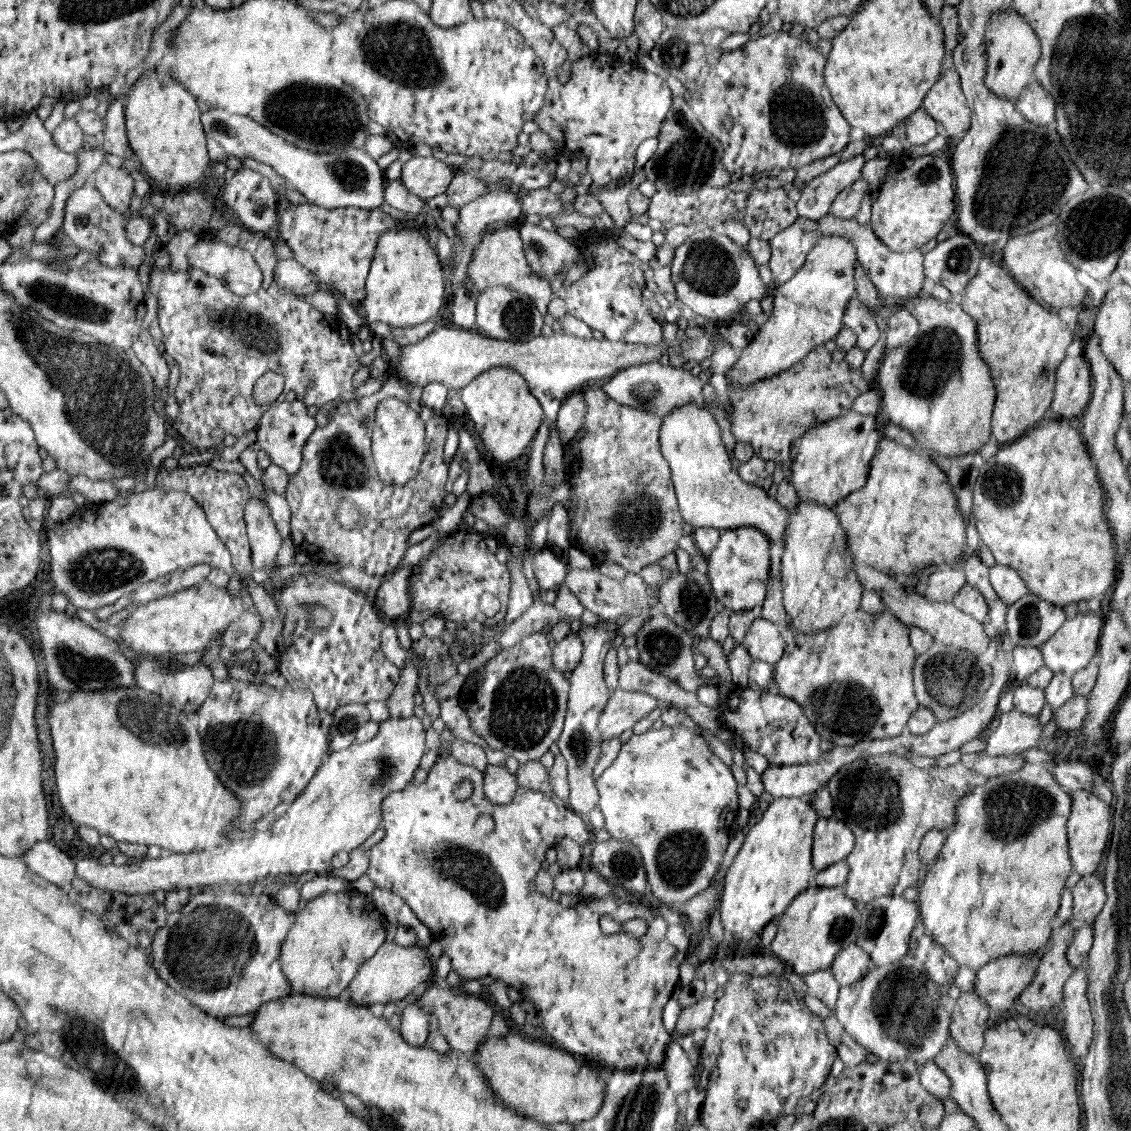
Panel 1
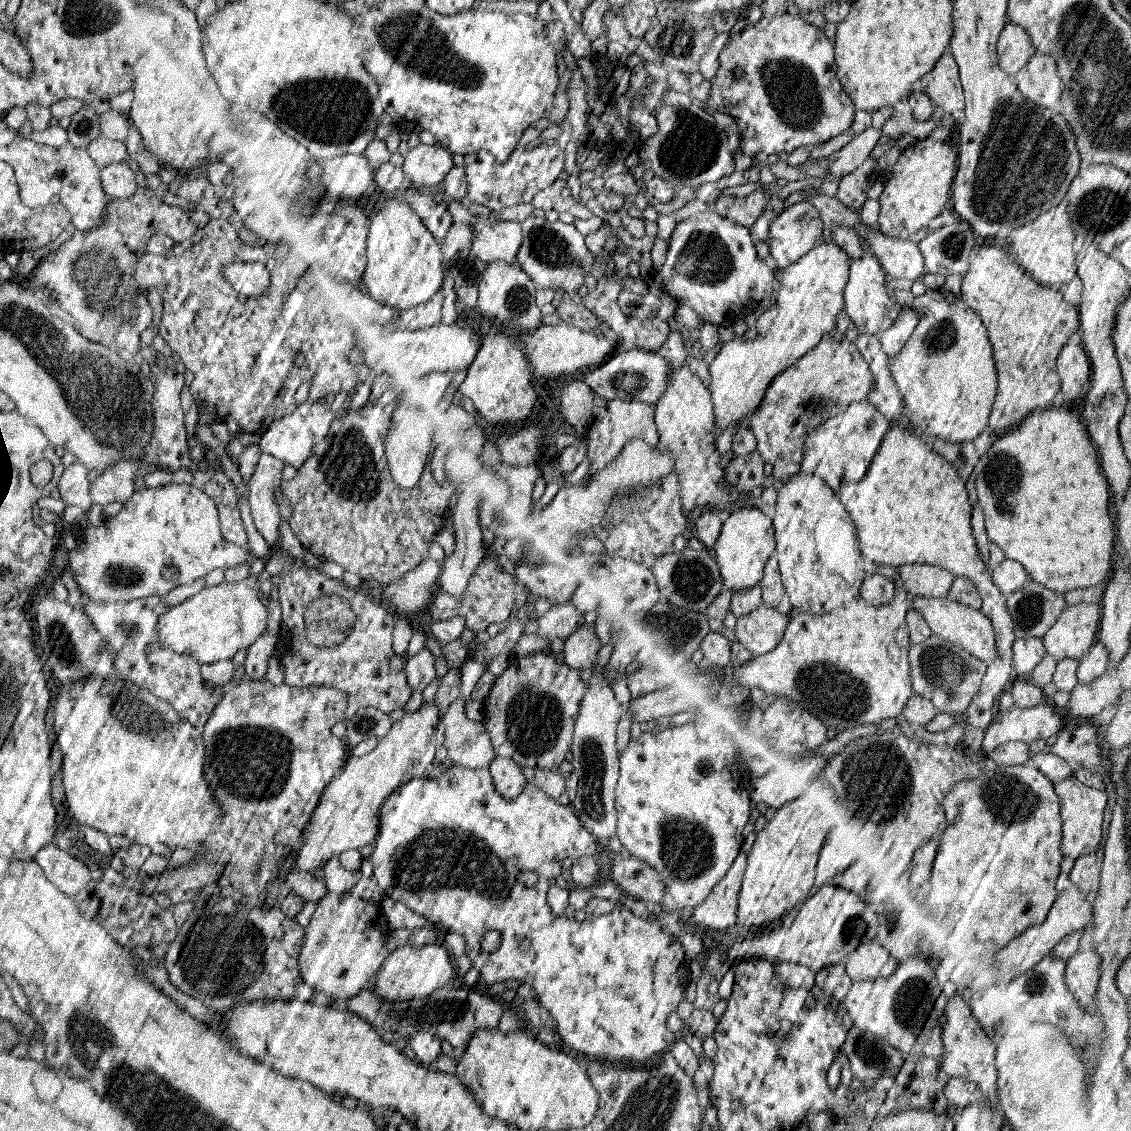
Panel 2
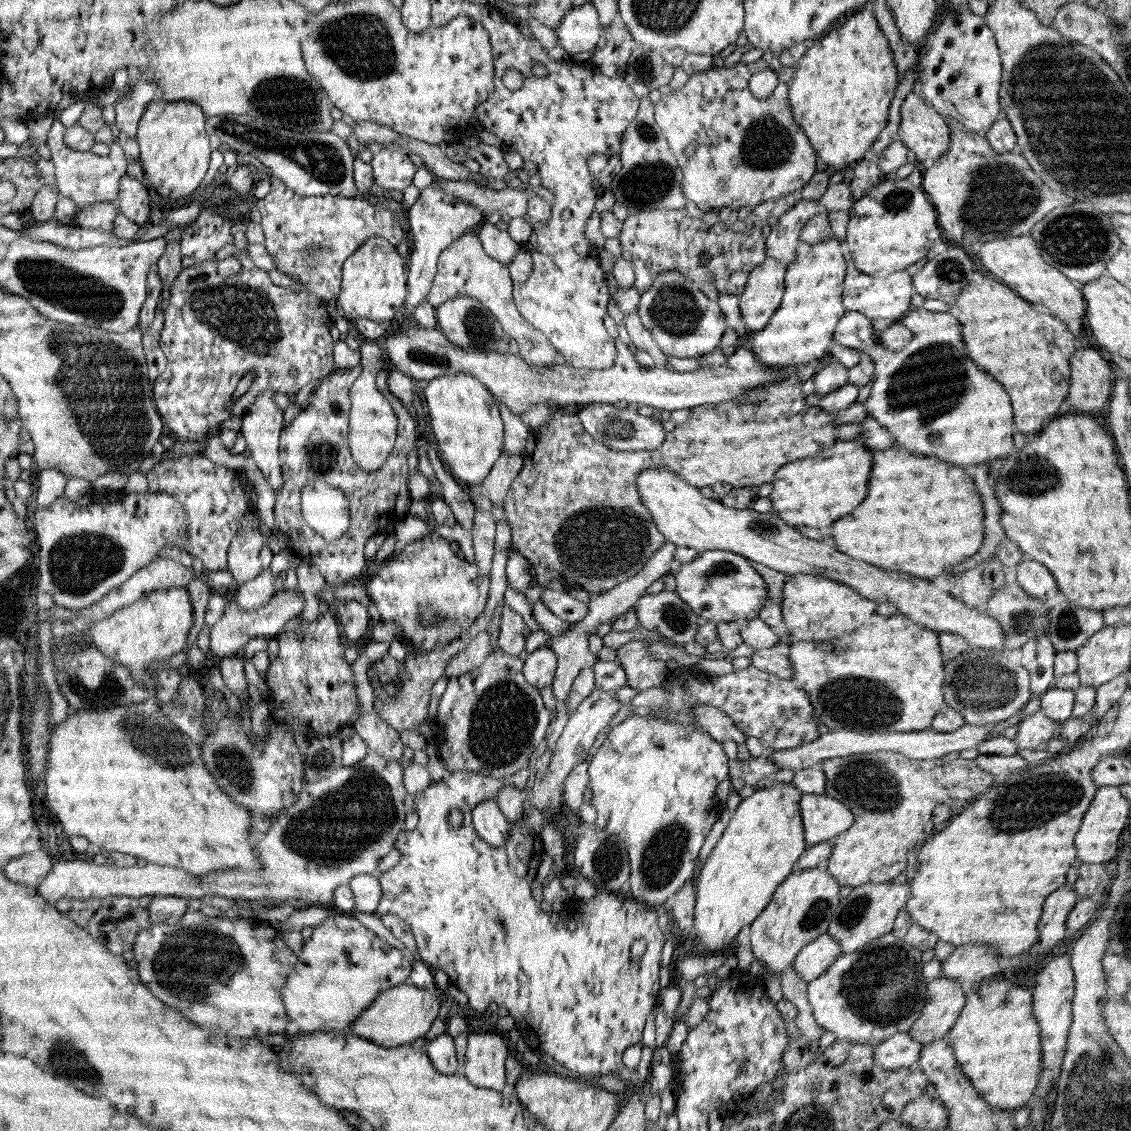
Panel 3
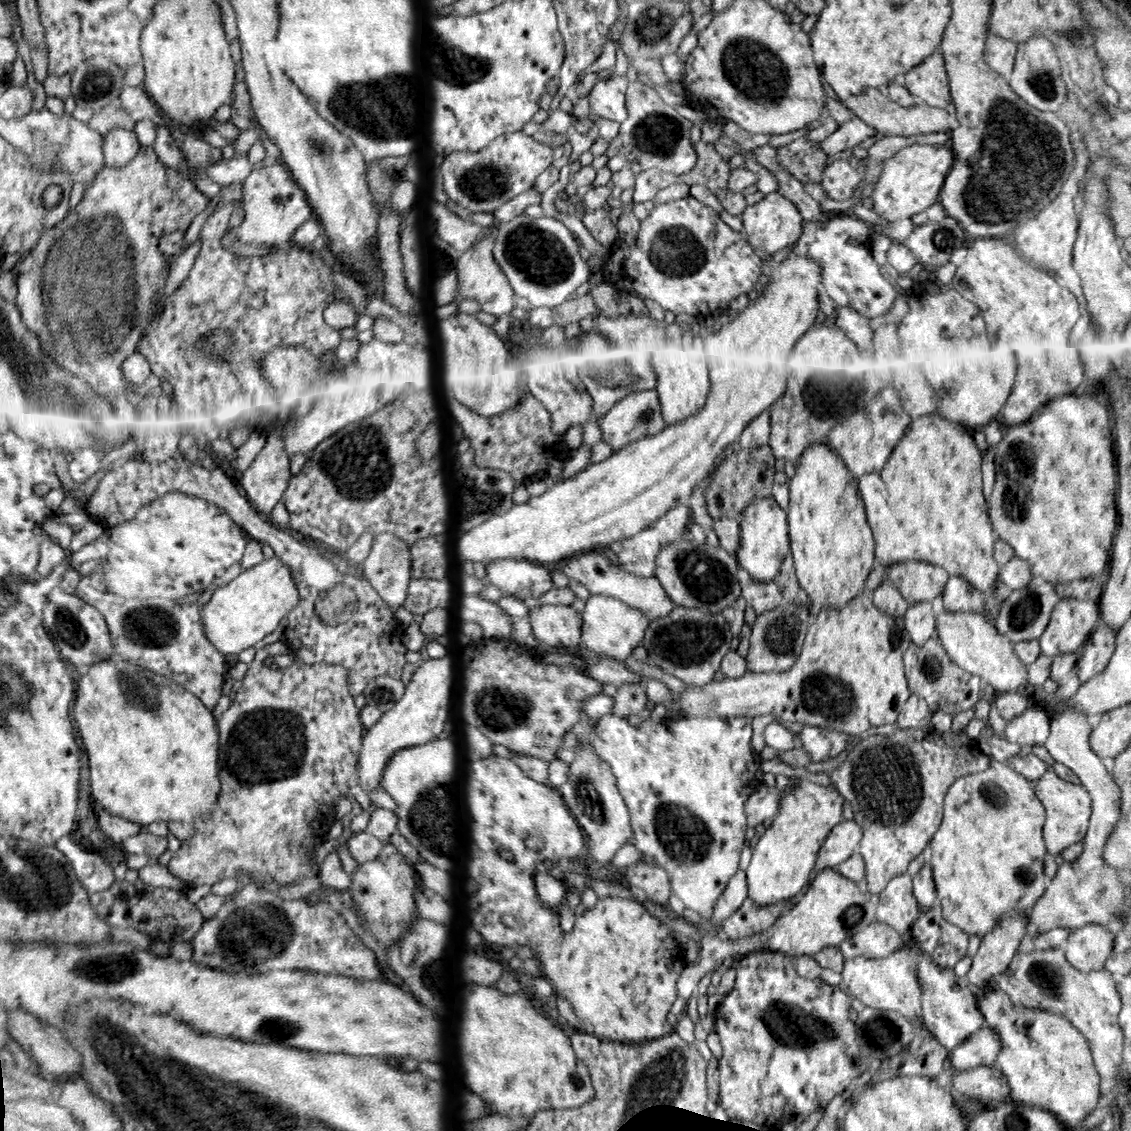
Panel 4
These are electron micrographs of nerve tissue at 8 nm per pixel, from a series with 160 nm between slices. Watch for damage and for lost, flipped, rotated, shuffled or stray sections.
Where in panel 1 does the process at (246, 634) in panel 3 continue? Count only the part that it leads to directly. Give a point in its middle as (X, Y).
(242, 633)

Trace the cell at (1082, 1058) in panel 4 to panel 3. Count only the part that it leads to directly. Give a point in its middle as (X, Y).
(998, 1040)

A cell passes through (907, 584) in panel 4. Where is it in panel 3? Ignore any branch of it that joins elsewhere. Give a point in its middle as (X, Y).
(974, 587)

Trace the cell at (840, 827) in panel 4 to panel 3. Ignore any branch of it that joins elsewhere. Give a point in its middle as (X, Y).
(826, 818)

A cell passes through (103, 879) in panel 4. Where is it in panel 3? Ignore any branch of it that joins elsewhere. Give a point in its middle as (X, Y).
(32, 869)

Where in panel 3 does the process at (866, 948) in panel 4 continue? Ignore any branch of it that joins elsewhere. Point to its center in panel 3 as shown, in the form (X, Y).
(814, 959)

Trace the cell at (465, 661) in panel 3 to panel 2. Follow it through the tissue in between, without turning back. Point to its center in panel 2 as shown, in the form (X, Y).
(562, 620)

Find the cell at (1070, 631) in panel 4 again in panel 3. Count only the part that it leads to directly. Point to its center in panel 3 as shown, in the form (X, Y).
(1110, 653)

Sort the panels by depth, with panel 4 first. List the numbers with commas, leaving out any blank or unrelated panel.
4, 2, 1, 3

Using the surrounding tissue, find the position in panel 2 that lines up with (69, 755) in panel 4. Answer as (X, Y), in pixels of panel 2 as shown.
(45, 761)

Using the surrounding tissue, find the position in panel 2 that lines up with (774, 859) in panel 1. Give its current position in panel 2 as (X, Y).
(780, 866)

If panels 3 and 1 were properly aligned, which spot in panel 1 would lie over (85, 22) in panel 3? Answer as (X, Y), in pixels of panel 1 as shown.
(62, 23)

